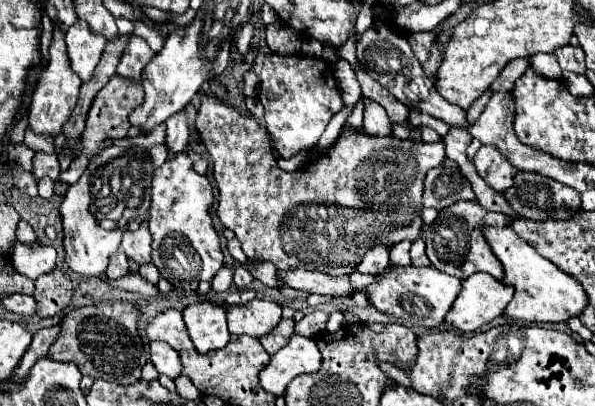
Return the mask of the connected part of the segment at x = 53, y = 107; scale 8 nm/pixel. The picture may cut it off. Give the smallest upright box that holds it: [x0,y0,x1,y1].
[29,26,81,142]

